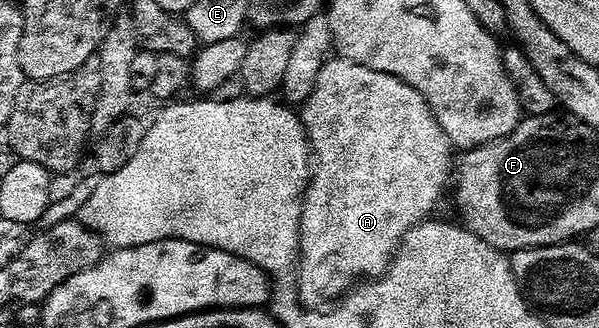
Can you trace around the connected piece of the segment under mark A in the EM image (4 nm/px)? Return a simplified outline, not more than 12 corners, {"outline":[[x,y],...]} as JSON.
{"outline":[[344,59],[303,106],[297,286],[336,302],[433,213],[455,149]]}

